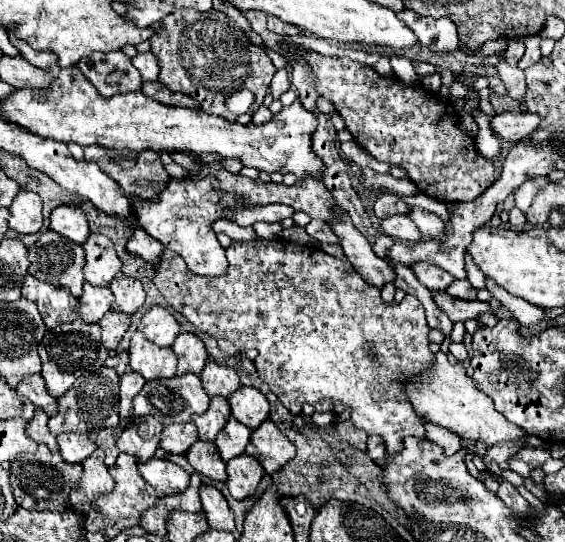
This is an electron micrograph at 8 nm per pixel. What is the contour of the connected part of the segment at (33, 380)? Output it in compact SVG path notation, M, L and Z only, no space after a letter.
M28 375L28 377L24 377L24 379L16 385L16 389L18 389L20 395L24 395L26 399L30 399L38 409L44 409L48 415L56 415L58 403L56 403L56 399L48 393L42 375Z

